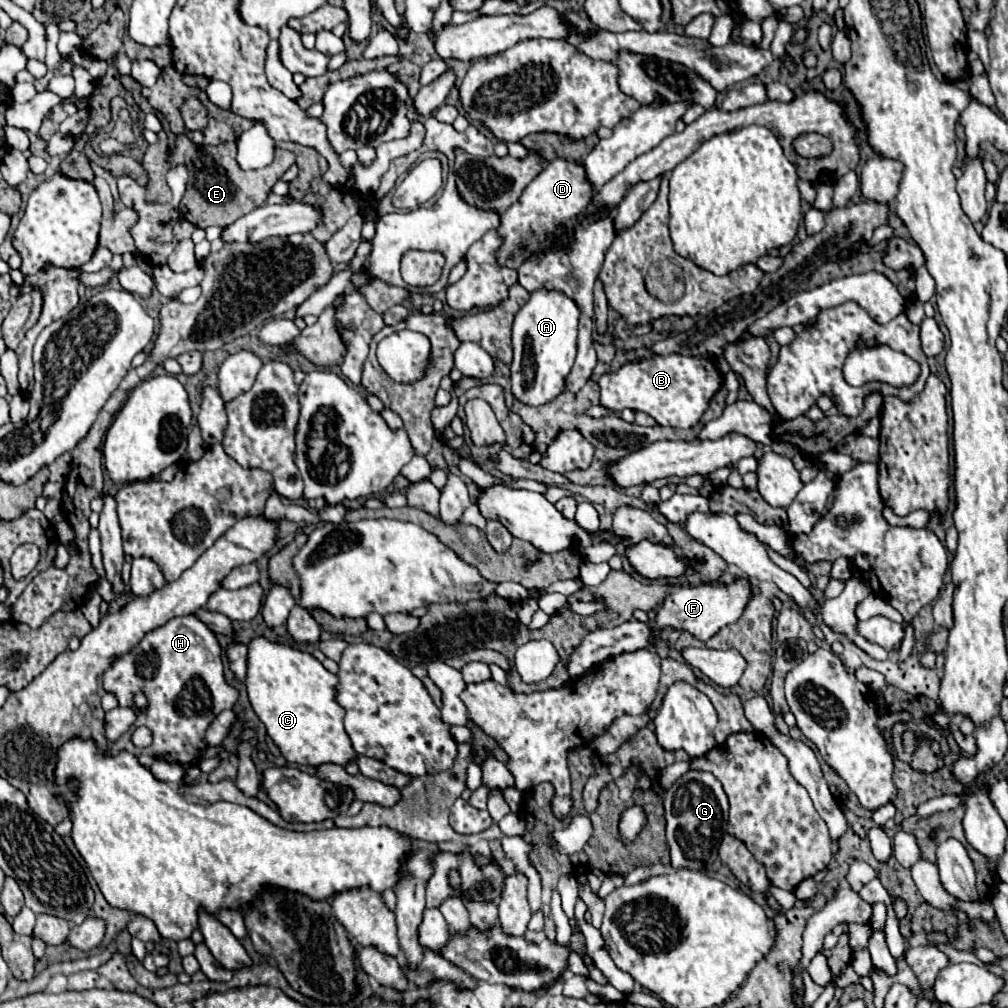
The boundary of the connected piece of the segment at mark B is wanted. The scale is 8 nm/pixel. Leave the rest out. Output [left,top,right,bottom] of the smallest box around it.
[599,353,723,427]

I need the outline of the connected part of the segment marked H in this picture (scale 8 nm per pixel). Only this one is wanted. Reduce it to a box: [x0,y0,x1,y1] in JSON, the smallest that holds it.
[103,615,239,763]

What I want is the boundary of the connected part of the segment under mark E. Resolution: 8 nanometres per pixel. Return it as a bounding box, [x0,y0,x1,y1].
[175,137,295,229]

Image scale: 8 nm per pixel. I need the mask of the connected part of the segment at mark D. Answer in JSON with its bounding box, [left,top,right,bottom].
[497,157,593,269]

